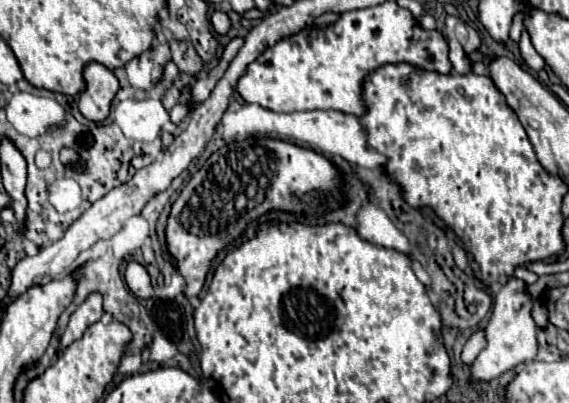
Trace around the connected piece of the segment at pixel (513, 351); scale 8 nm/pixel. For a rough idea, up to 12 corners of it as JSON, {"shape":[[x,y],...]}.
{"shape":[[523,280],[497,294],[473,380],[537,358],[533,296]]}

